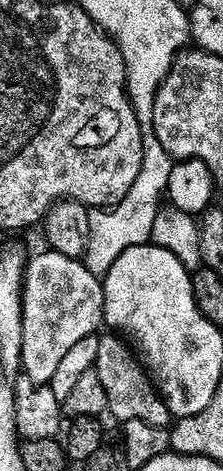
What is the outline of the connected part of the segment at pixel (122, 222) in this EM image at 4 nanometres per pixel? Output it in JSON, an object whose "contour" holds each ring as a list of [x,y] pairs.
{"contour":[[[152,132],[143,133],[144,164],[132,192],[117,206],[106,209],[98,208],[90,215],[90,249],[88,251],[88,265],[92,273],[105,279],[107,272],[128,252],[128,248],[147,245],[153,236],[152,228],[156,216],[170,188],[170,177],[176,165],[175,159],[162,147],[160,140]]]}

